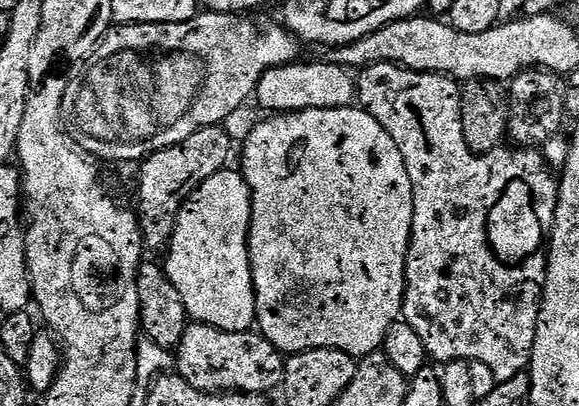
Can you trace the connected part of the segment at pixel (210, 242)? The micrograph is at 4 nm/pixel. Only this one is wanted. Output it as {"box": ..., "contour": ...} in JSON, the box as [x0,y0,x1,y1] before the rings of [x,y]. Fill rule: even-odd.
{"box":[165,170,256,332],"contour":[[[225,170],[208,178],[190,197],[175,218],[168,251],[165,253],[166,276],[176,286],[176,294],[186,307],[191,321],[218,327],[225,332],[248,332],[255,327],[256,298],[250,269],[250,188],[241,171]],[[222,312],[222,320],[216,317]]]}

